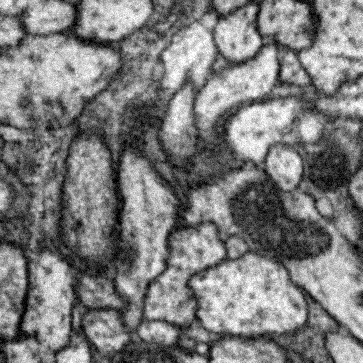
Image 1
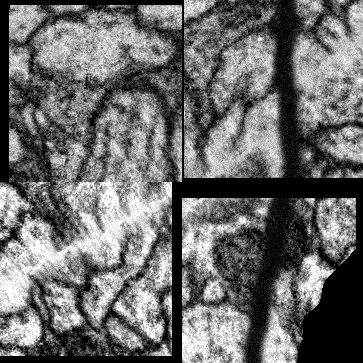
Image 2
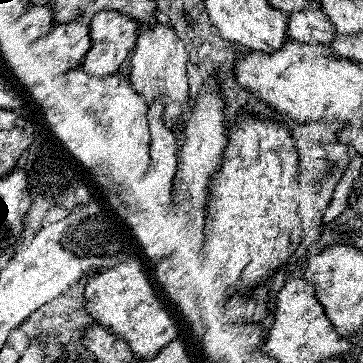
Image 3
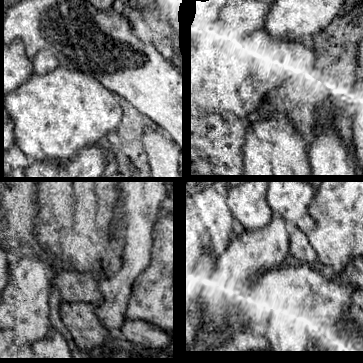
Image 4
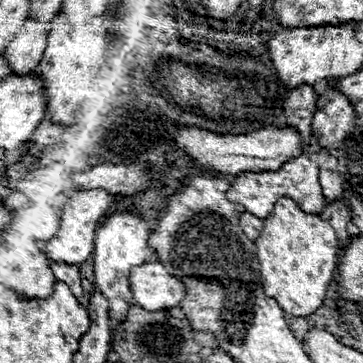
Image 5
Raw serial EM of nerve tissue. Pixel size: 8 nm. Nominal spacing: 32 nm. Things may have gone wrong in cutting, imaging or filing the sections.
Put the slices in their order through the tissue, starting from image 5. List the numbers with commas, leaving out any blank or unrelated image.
5, 1, 4, 2, 3

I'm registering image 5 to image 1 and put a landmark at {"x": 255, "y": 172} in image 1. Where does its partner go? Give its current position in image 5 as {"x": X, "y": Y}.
{"x": 163, "y": 248}

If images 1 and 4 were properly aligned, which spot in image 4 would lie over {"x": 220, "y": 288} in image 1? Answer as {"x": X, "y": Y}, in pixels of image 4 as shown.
{"x": 35, "y": 106}

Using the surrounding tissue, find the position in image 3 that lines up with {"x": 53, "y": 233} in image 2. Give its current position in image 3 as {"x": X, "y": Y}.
{"x": 281, "y": 284}

